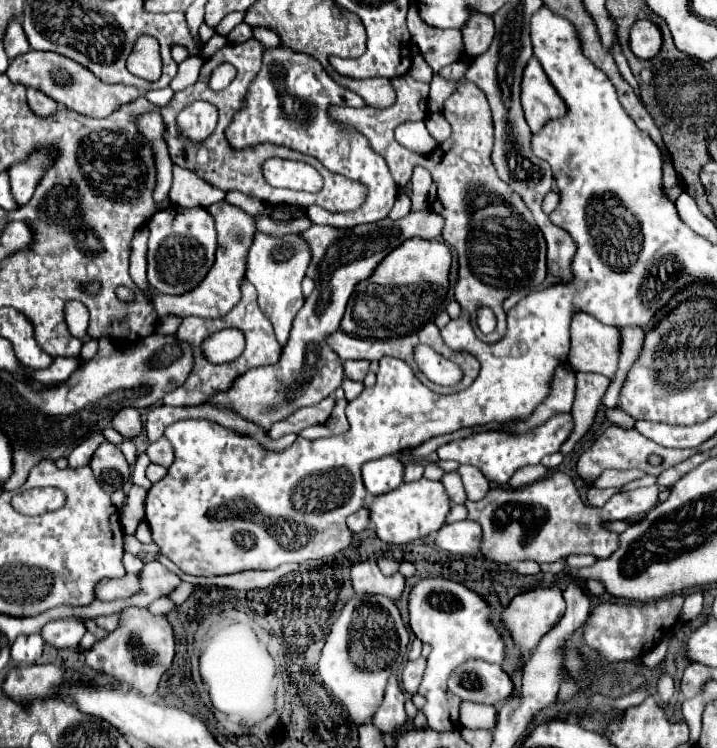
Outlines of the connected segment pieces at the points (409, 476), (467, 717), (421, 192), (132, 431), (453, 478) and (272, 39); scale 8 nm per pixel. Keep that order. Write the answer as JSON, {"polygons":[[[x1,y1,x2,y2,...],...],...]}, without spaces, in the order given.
{"polygons":[[[407,463,407,465,405,465,403,481,405,481,405,483,415,481,415,479,419,479,421,475,423,475,423,465,419,465,419,463]],[[463,701,459,705,459,723,465,729,495,729,497,725,497,707]],[[417,165,413,169,413,177,411,177,411,189,413,189,413,209,421,209,427,207,427,193,431,187,431,175,427,169,423,169,421,165]],[[125,407,119,411,117,417,113,417,113,429,119,431,123,437,137,437,143,429,141,423,141,415,139,411,133,407]],[[453,471,453,473,445,473,443,479,441,479,441,483,443,483,443,487,445,487,445,491,447,491,447,495,449,495,452,504,465,503,467,496,461,477,459,477,457,471]],[[255,27,255,29,253,29,253,37,263,45,263,49,279,47,279,37,277,37,277,33,273,33,273,31,269,31,269,29]]]}

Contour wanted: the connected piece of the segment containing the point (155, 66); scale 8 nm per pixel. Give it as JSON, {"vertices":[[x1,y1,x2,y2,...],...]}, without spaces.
{"vertices":[[143,35,137,39,129,59,127,69,133,75,145,79,145,81,157,81,161,77,161,55,159,55,159,43,155,39,149,39]]}

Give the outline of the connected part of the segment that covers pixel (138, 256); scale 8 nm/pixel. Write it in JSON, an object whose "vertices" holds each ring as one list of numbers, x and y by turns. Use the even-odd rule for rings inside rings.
{"vertices":[[137,231,135,237,133,237,131,277,133,277,133,281,135,281,143,291,149,289,145,271,147,271,147,231]]}

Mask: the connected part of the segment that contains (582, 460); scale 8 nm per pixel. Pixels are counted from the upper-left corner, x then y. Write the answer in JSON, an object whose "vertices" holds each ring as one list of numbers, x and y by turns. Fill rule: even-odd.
{"vertices":[[609,425,605,429,605,433,591,445,591,449,587,449,579,457,579,461,577,461,577,473,581,475,583,481,589,481,589,479,595,481,605,469,641,469,645,473,659,475,661,471,665,471,665,469,669,469,669,467,673,467,673,465,689,459,697,451,699,449,667,449,667,447,663,447,663,445,659,445,655,441,643,437,635,428,624,429,623,427,619,427,619,425],[651,453,663,457,663,463,658,466,651,466,648,462,648,457,651,456]]}

